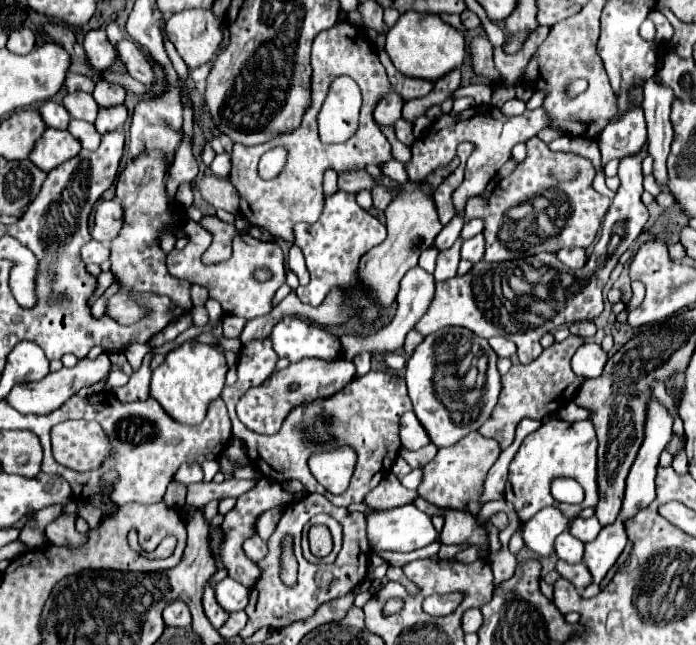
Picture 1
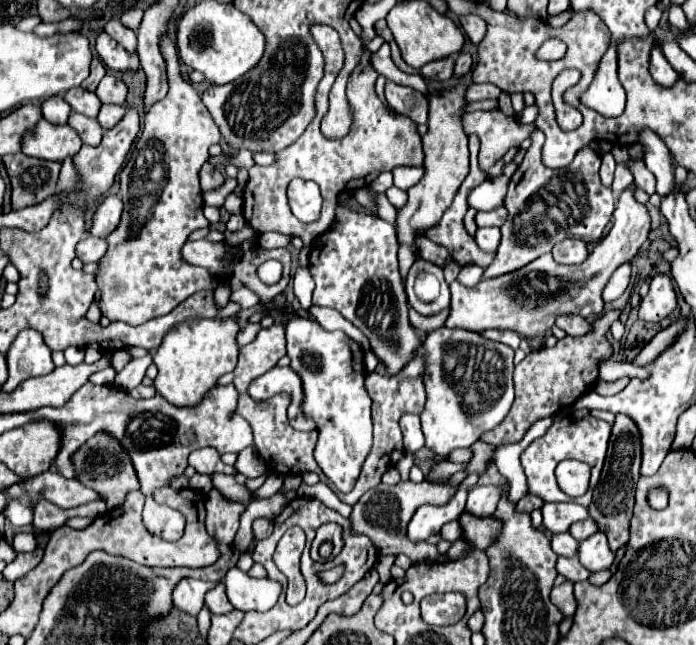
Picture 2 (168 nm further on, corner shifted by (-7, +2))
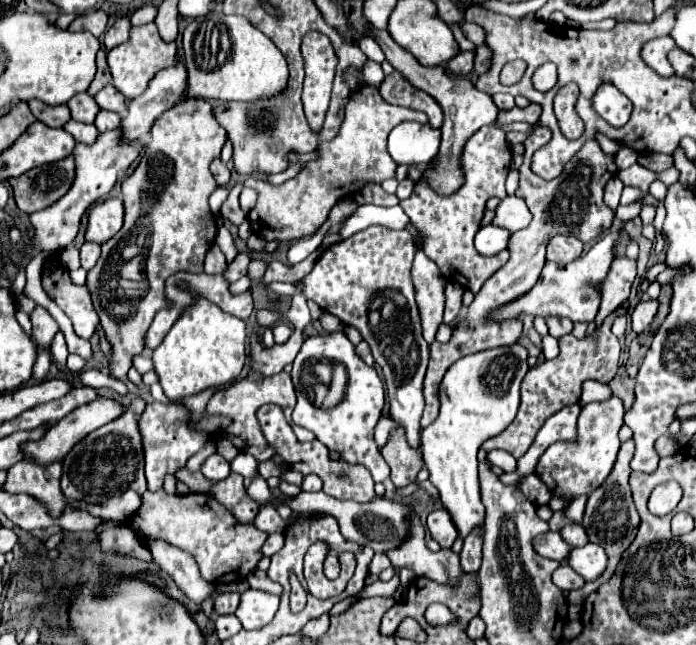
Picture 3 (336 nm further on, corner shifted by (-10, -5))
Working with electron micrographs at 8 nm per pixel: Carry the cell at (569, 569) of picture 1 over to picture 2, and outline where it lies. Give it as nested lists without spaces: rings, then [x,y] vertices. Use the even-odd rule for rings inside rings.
[[[559,558],[557,560],[557,572],[563,574],[571,582],[581,582],[581,580],[589,578],[587,568],[583,568],[577,558]]]

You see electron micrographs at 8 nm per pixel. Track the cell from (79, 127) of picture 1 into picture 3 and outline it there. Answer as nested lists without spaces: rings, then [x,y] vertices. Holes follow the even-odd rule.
[[[68,121],[64,125],[64,129],[78,141],[78,143],[86,143],[86,145],[92,145],[96,139],[98,139],[98,129],[94,125],[88,125],[88,123],[80,123],[80,121]]]

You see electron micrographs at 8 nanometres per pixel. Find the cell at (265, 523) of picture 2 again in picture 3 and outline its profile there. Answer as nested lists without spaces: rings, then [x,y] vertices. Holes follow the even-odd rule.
[[[260,507],[256,519],[254,519],[254,525],[264,531],[264,533],[276,533],[276,531],[282,531],[286,527],[286,521],[278,515],[278,511],[274,507]]]

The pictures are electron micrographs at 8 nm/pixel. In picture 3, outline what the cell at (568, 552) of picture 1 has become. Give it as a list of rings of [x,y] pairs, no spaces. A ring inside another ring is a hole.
[[[548,531],[546,535],[540,535],[538,539],[534,539],[534,547],[542,557],[556,559],[560,563],[564,563],[568,559],[570,551],[572,551],[568,547],[568,543],[564,543],[560,533],[552,533],[552,531]]]

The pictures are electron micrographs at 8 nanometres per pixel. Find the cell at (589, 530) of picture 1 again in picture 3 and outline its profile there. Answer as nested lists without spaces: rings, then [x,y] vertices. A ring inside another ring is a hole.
[[[566,525],[562,531],[560,531],[562,539],[570,545],[570,547],[582,547],[588,543],[588,535],[584,531],[582,525]]]

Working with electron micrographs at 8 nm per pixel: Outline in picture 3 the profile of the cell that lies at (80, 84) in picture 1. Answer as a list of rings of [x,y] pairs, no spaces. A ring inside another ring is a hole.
[[[102,47],[98,51],[98,71],[96,71],[96,77],[94,77],[92,85],[88,87],[88,95],[94,97],[108,83],[112,83],[112,75],[110,75],[110,69],[108,69],[108,63],[106,63],[106,49]]]

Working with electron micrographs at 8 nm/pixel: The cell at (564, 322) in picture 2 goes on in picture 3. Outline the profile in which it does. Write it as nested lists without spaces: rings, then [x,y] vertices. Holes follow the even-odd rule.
[[[548,317],[546,323],[548,323],[548,333],[556,339],[560,339],[566,333],[572,333],[572,329],[574,329],[574,323],[564,317]]]

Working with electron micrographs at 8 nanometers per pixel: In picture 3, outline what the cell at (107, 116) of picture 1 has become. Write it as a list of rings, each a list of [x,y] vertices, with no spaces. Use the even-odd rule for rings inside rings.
[[[100,111],[94,125],[98,127],[100,133],[104,131],[112,131],[112,129],[118,129],[120,127],[120,115],[118,113],[112,113],[112,111]]]

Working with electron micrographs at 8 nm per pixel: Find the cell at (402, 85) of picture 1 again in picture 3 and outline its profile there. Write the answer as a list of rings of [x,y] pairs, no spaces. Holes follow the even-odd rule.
[[[462,51],[456,57],[452,57],[446,67],[452,75],[468,75],[472,71],[472,63],[474,63],[474,51]]]

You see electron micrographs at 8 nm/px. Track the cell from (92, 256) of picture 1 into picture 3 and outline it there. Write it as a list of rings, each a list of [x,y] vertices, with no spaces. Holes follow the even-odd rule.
[[[84,243],[80,247],[80,259],[82,259],[82,267],[88,271],[96,265],[96,261],[100,259],[100,245],[98,243]]]

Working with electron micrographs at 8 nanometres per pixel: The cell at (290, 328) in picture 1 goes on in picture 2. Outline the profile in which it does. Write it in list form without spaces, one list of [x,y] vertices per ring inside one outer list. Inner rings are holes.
[[[295,316],[287,322],[287,356],[293,360],[293,370],[299,374],[303,382],[303,404],[301,412],[311,416],[317,426],[317,448],[315,460],[321,466],[323,474],[337,486],[341,492],[351,492],[357,476],[361,472],[361,464],[365,462],[367,454],[373,446],[371,436],[371,398],[365,388],[365,366],[363,366],[363,350],[357,342],[353,342],[343,332],[327,332],[315,320],[307,320]]]

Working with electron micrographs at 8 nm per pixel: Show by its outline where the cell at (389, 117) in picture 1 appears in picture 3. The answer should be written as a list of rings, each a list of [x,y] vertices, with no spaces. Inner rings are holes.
[[[394,71],[392,75],[386,75],[378,91],[380,91],[380,95],[386,103],[416,109],[416,111],[424,111],[430,119],[428,121],[430,127],[440,127],[440,123],[442,123],[440,105],[428,93],[412,87],[398,71]]]

